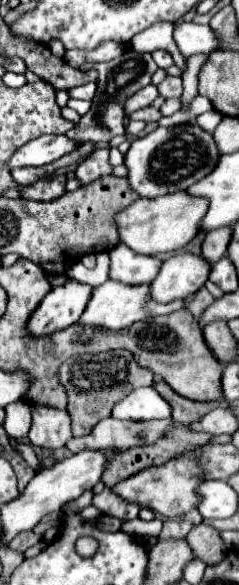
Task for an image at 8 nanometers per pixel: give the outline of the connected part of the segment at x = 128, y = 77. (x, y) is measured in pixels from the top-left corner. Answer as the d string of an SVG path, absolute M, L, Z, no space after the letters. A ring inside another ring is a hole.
M125 52L123 56L111 60L111 62L101 62L95 64L97 72L99 72L99 80L97 80L97 92L91 104L91 110L81 116L79 124L67 132L69 136L73 136L75 140L79 140L79 144L91 140L91 142L109 142L113 136L127 136L125 132L125 100L129 96L133 96L135 92L139 92L141 88L145 88L147 84L151 84L151 76L157 70L157 64L153 62L151 54L137 54L137 52Z

